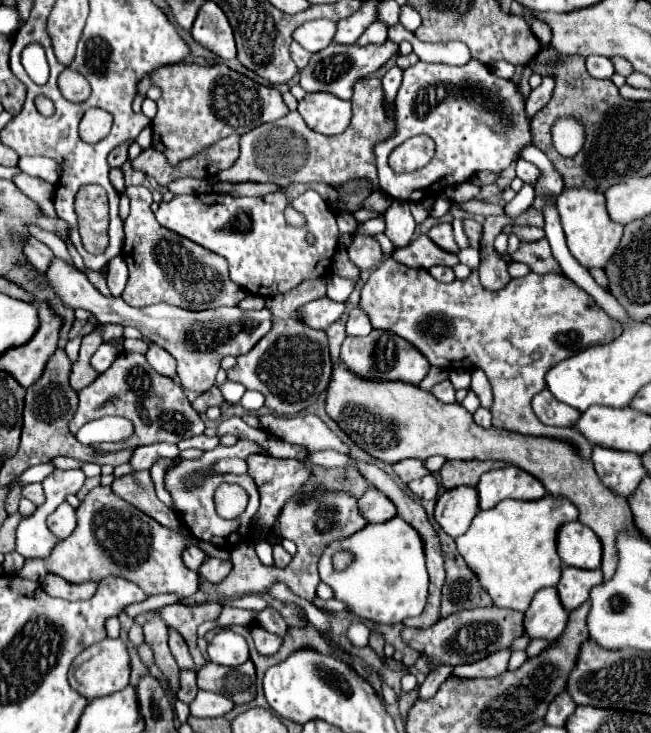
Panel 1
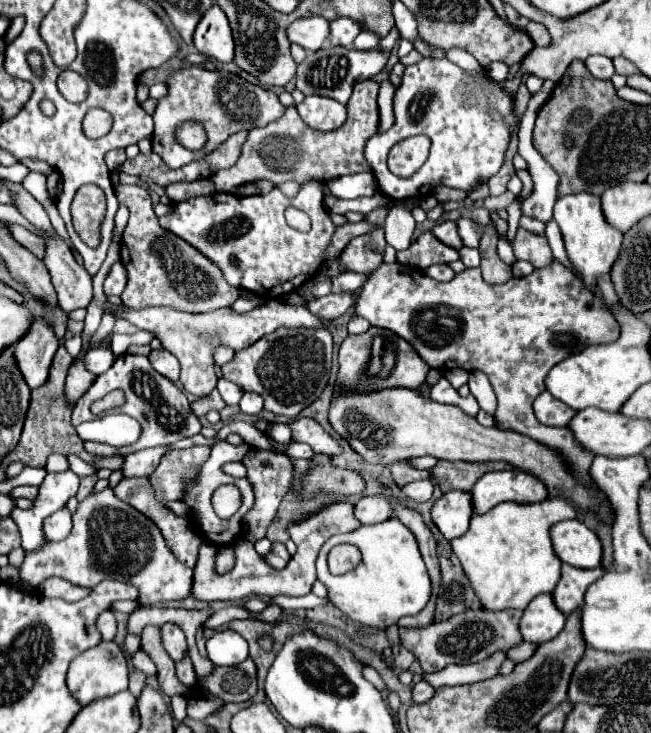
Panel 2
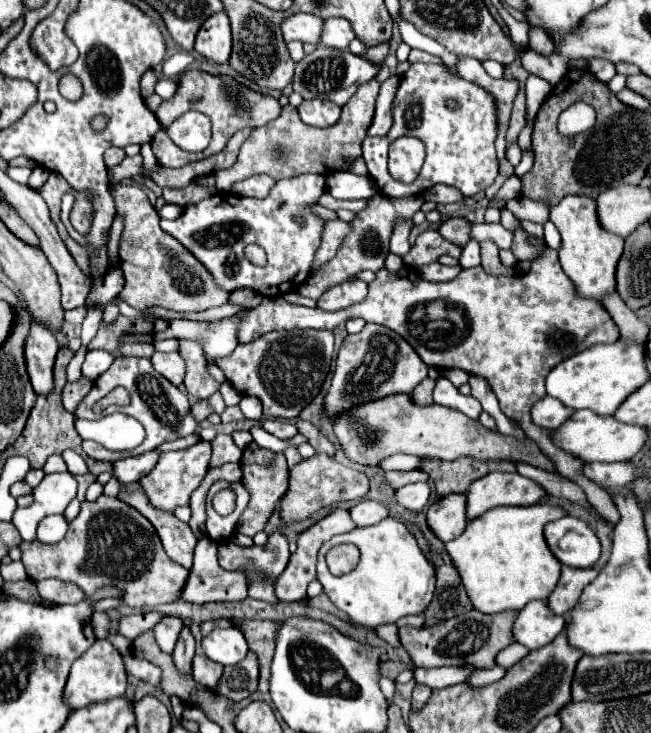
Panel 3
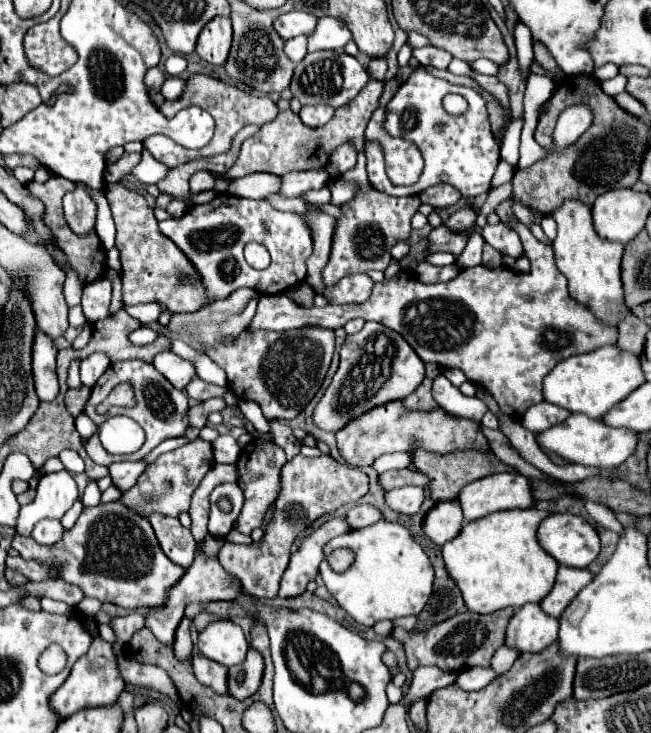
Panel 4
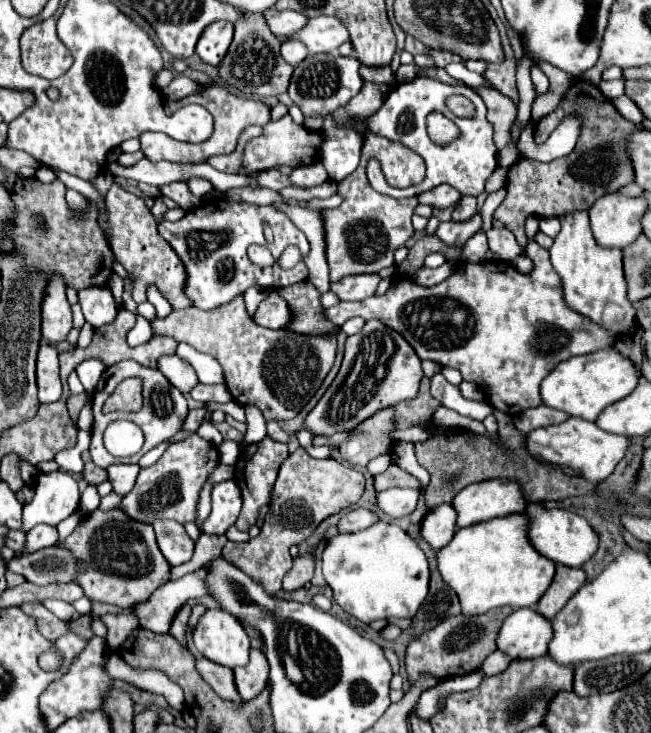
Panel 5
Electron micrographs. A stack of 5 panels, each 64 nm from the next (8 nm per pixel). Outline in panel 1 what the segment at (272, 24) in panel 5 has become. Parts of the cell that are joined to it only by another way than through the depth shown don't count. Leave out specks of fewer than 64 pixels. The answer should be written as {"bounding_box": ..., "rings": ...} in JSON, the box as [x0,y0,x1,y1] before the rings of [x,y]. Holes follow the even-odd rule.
{"bounding_box":[292,20,336,52],"rings":[[[312,20],[298,26],[292,34],[292,38],[304,46],[308,52],[320,52],[328,44],[332,44],[332,36],[336,32],[336,22],[332,20]]]}

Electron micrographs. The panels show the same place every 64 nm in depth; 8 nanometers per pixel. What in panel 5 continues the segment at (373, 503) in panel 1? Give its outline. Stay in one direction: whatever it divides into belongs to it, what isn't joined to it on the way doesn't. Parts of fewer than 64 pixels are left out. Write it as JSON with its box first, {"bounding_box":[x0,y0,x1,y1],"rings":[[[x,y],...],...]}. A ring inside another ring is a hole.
{"bounding_box":[338,508,378,534],"rings":[[[354,508],[348,514],[344,514],[338,522],[338,534],[354,534],[360,530],[366,530],[368,526],[372,526],[374,522],[378,522],[376,514],[372,514],[366,508]]]}

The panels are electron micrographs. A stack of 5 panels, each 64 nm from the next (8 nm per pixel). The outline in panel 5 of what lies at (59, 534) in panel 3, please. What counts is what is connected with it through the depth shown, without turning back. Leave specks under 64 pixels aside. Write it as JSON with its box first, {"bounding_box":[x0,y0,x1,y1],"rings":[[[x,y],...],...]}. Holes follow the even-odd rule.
{"bounding_box":[20,524,58,556],"rings":[[[40,524],[40,526],[32,528],[32,530],[28,530],[28,534],[26,534],[26,544],[24,544],[20,556],[26,556],[26,554],[36,552],[36,550],[40,550],[40,548],[52,546],[52,544],[56,544],[56,542],[58,542],[58,532],[56,532],[56,528],[46,526],[46,524]]]}

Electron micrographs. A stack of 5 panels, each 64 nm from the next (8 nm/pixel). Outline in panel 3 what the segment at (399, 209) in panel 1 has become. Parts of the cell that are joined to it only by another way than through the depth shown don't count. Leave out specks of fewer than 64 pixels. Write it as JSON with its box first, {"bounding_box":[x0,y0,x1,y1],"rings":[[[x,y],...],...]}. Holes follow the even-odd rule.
{"bounding_box":[390,220,414,257],"rings":[[[398,220],[394,227],[394,232],[390,238],[390,252],[402,257],[411,249],[409,243],[410,231],[414,223],[412,220]]]}

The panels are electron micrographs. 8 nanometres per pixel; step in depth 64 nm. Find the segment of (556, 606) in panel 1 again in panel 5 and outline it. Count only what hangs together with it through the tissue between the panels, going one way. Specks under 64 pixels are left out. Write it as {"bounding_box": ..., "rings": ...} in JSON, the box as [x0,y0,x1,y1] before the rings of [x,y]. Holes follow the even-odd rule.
{"bounding_box":[496,608,552,660],"rings":[[[518,608],[504,620],[496,646],[510,660],[526,660],[544,656],[550,638],[552,626],[544,616],[536,614],[532,608]]]}

